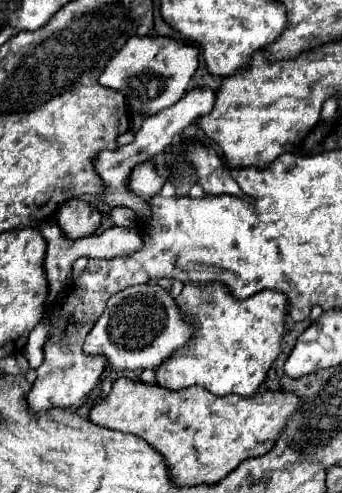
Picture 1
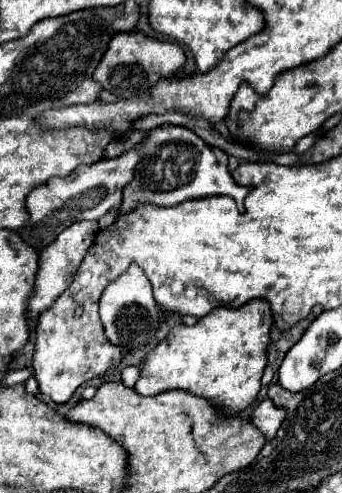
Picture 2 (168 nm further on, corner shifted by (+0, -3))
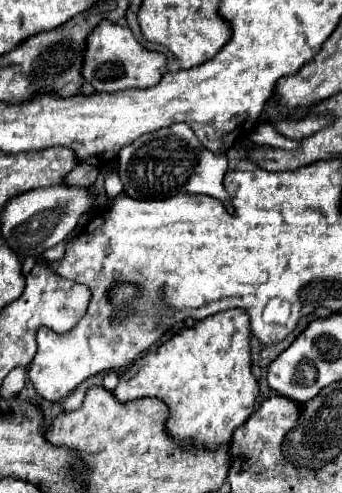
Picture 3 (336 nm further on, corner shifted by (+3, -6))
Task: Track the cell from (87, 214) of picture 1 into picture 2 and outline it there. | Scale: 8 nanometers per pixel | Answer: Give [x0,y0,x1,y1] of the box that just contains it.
[28,223,98,329]

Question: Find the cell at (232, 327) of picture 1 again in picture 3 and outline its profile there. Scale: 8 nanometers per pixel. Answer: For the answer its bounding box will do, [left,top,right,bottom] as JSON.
[113,310,259,450]

